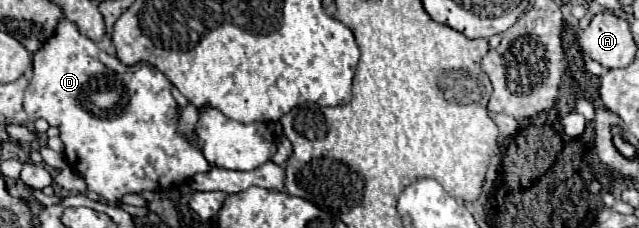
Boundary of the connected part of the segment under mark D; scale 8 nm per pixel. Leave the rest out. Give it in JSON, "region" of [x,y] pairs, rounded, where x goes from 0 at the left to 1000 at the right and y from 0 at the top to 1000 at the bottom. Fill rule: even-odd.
{"region":[[[103,79],[91,96],[85,158],[69,175],[66,211],[50,237],[50,272],[53,333],[38,412],[38,482],[44,526],[56,535],[59,518],[69,518],[78,553],[94,570],[103,702],[113,746],[119,746],[135,789],[138,833],[153,842],[166,877],[185,886],[200,842],[257,833],[291,807],[307,754],[329,746],[329,719],[310,658],[307,623],[294,623],[275,579],[275,447],[266,412],[266,360],[247,298],[235,281],[194,289],[182,246],[156,219],[150,184],[128,158],[122,123]],[[169,395],[178,447],[169,474],[160,474],[163,456],[153,456],[153,430],[160,430],[160,412]]]}

